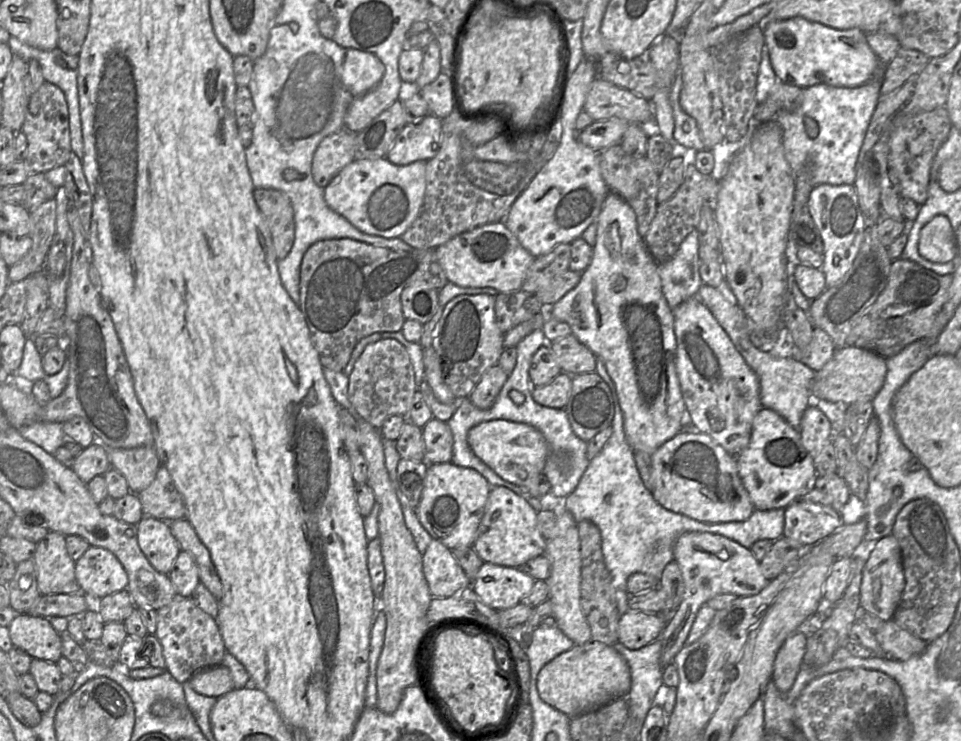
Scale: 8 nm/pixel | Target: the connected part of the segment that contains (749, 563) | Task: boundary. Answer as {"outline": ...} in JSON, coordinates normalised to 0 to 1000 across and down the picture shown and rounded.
{"outline":[[[711,719],[701,731],[700,752],[708,765],[713,796],[707,818],[697,830],[687,857],[689,900],[697,896],[711,874],[726,823],[737,810],[753,800],[764,802],[767,806],[787,803],[800,787],[800,783],[793,775],[790,757],[786,754],[780,741],[748,721]]]}

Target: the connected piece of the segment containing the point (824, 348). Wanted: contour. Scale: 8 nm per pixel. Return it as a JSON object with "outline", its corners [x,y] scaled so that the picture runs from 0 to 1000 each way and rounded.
{"outline":[[[846,441],[845,457],[841,467],[834,471],[827,467],[823,470],[824,482],[848,502],[862,489],[868,475],[869,467],[865,455],[852,441]]]}

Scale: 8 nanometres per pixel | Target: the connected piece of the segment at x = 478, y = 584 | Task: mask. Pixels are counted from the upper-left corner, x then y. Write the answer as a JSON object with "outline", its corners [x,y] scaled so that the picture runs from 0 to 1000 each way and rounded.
{"outline":[[[504,758],[490,792],[505,816],[519,825],[541,814],[554,798],[556,785],[541,767]]]}

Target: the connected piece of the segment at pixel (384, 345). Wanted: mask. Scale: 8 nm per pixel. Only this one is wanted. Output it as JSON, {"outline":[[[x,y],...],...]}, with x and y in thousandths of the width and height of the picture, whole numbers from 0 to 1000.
{"outline":[[[401,456],[383,464],[363,506],[362,538],[370,557],[392,579],[405,561],[424,561],[434,528],[430,493],[421,468]]]}

